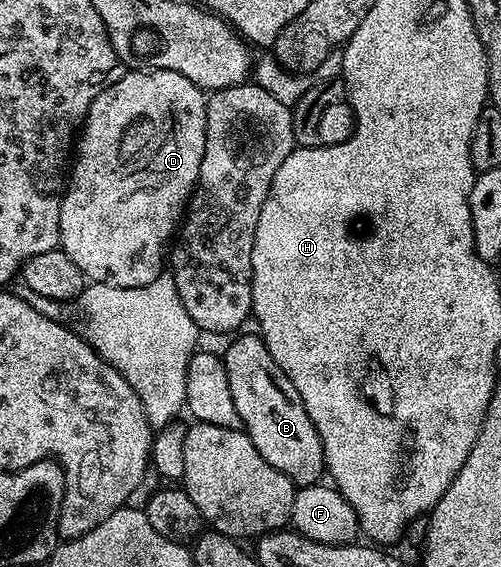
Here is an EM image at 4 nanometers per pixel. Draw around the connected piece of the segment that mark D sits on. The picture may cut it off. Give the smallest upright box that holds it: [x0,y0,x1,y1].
[59,70,207,286]

